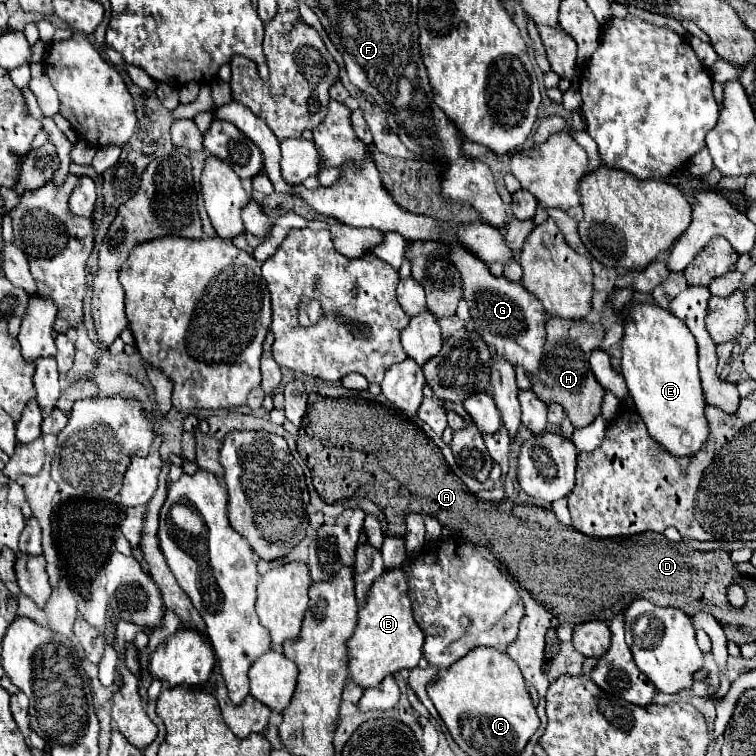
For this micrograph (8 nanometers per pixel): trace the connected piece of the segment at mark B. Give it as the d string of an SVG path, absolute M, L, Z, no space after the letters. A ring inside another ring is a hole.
M388 569L378 577L366 597L366 605L358 611L358 625L348 641L350 679L358 685L376 687L386 675L400 669L414 669L422 657L424 631L414 619L408 597L408 575L404 569Z

